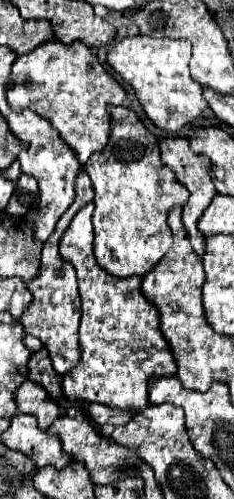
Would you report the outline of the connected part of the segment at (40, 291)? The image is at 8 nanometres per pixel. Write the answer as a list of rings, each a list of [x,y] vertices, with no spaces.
[[[85,170],[79,172],[77,176],[77,196],[75,202],[69,206],[69,210],[61,216],[61,220],[57,222],[55,232],[49,236],[49,240],[43,244],[43,254],[41,254],[41,270],[39,276],[31,282],[27,282],[29,292],[33,294],[33,302],[29,304],[29,308],[25,310],[25,314],[21,316],[21,324],[25,326],[25,330],[29,334],[33,334],[35,338],[39,338],[53,362],[54,370],[61,375],[66,374],[81,360],[81,348],[79,348],[79,320],[81,320],[81,298],[79,298],[79,290],[77,290],[77,276],[75,276],[75,268],[65,262],[59,254],[59,240],[65,232],[65,228],[69,226],[69,222],[73,220],[73,216],[87,206],[89,202],[93,202],[93,186],[89,176],[85,174]]]

